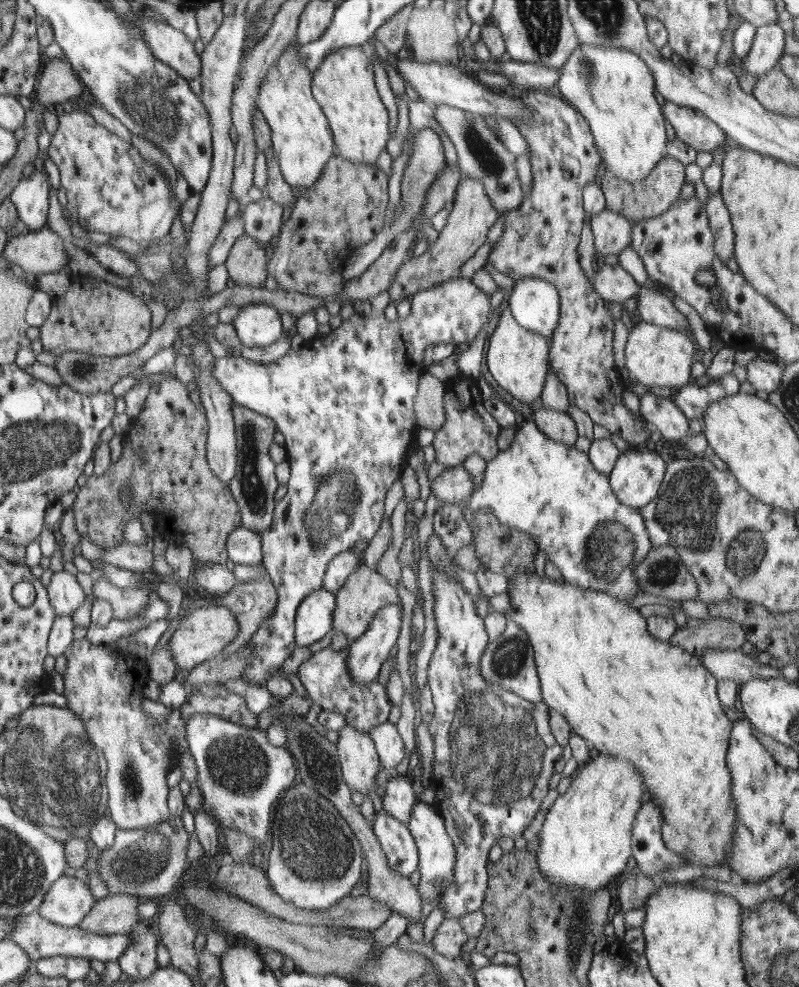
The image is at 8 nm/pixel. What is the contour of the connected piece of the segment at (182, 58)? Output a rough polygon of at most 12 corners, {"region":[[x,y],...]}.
{"region":[[138,14],[142,41],[184,78],[201,61],[182,32]]}

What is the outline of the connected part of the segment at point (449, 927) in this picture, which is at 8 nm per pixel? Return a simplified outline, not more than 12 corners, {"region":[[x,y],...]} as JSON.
{"region":[[444,919],[432,940],[434,951],[456,959],[467,933],[460,919]]}

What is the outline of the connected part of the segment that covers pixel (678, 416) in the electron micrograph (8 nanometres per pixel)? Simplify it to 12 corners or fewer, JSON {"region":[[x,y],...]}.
{"region":[[653,393],[640,412],[666,440],[686,440],[688,418],[674,401]]}

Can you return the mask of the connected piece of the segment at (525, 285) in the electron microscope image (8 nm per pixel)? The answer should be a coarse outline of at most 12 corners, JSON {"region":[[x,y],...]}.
{"region":[[516,279],[509,308],[524,328],[548,338],[560,324],[559,289]]}

